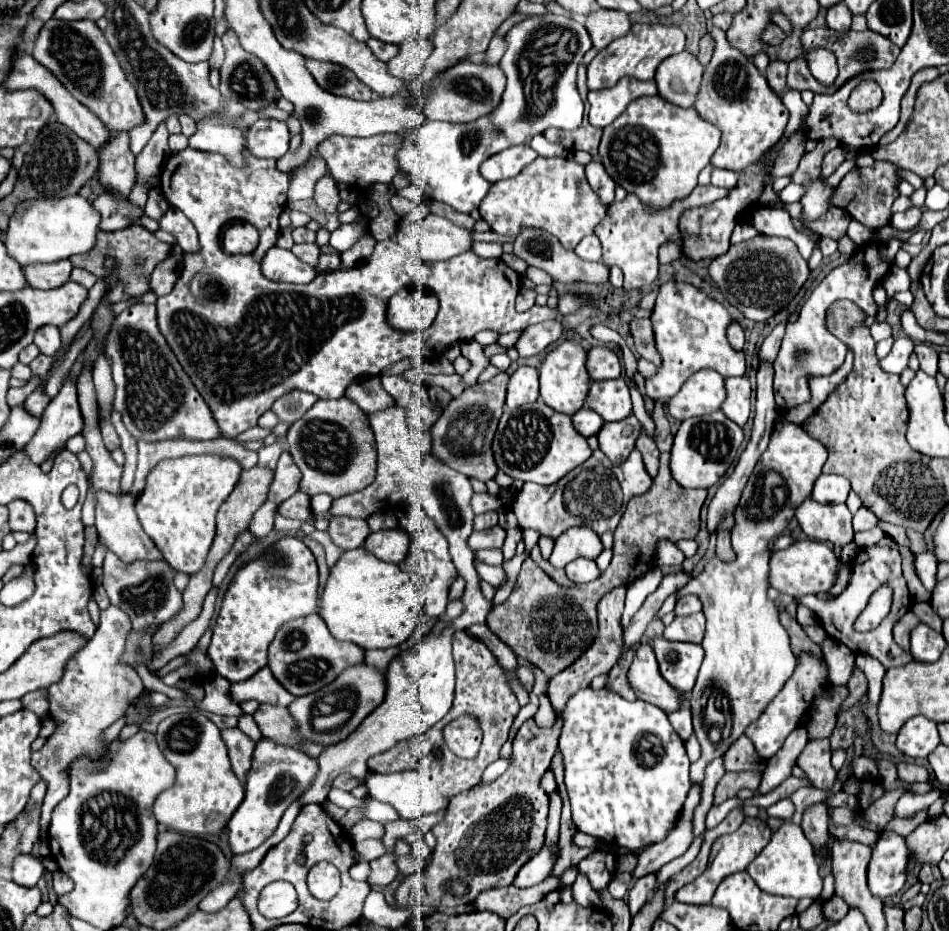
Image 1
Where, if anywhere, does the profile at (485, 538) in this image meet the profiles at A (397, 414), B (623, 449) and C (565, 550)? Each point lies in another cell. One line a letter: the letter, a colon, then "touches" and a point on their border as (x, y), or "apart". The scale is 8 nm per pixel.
A: touches (468, 544)
B: apart
C: apart

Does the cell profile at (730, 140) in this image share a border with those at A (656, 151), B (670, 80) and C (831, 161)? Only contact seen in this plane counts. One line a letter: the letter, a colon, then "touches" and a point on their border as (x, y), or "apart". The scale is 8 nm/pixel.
A: touches (715, 126)
B: touches (700, 86)
C: apart

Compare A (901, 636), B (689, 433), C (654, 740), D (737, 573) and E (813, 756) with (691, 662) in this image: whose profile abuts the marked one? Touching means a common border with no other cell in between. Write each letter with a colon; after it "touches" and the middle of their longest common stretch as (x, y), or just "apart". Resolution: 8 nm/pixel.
A: apart
B: apart
C: apart
D: touches (702, 658)
E: apart

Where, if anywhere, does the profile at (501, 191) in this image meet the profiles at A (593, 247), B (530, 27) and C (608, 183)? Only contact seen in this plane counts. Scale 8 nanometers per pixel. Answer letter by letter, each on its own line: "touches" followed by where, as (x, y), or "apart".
A: touches (582, 238)
B: touches (484, 196)
C: touches (593, 189)

